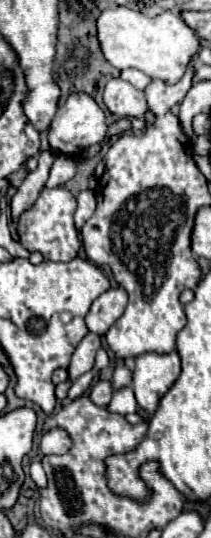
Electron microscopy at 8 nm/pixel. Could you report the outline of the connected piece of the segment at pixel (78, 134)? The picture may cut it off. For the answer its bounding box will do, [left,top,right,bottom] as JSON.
[50,93,106,157]

